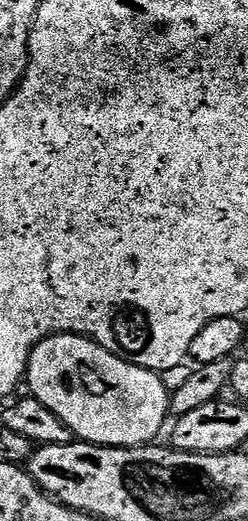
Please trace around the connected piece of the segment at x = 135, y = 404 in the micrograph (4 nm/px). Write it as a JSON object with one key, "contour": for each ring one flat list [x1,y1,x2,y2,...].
{"contour":[[50,335,47,339,43,339,41,343,36,344,32,351,32,356,28,362,28,373,26,376,26,387,29,387,31,398,37,399,50,409,51,413,57,417,68,427,73,436,81,443,93,443,99,447,147,447,155,444,156,439,160,435,160,430,165,427,170,419,169,398,170,392,164,385,163,378,157,372,139,367,125,359,122,355,115,355,106,350,102,345,98,345,94,340,89,339,87,335]]}

